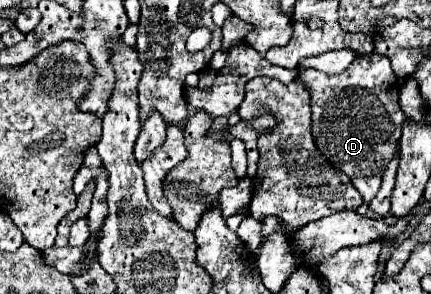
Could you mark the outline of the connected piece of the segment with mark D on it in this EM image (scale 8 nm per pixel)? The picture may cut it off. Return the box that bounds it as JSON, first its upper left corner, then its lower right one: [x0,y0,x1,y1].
[299,54,407,204]

